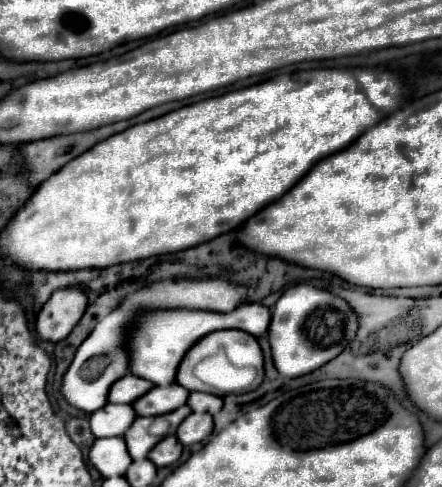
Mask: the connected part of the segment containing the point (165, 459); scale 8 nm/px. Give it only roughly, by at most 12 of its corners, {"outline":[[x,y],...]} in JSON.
{"outline":[[174,435],[162,439],[148,459],[156,467],[180,461],[184,445]]}

